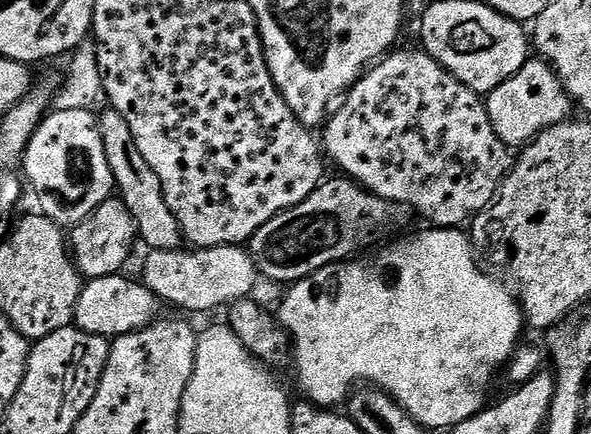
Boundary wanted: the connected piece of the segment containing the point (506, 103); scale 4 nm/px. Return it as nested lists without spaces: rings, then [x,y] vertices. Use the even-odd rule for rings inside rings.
[[[542,58],[528,59],[525,66],[521,66],[521,70],[517,70],[517,74],[513,74],[513,78],[509,78],[505,82],[501,82],[501,86],[497,86],[486,97],[487,113],[493,122],[493,130],[497,130],[497,134],[503,139],[504,144],[508,146],[526,145],[528,142],[540,136],[546,128],[552,128],[561,123],[562,120],[568,119],[572,115],[573,101],[570,93],[567,92],[563,79],[560,78],[554,68]]]

